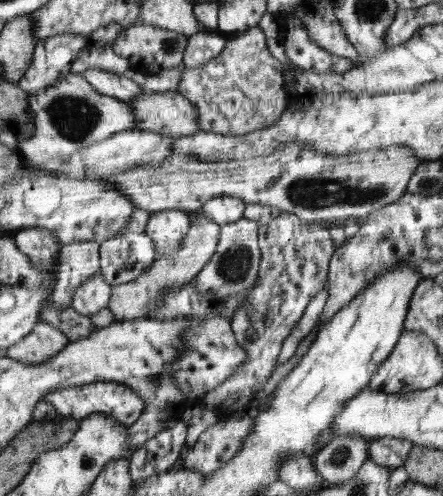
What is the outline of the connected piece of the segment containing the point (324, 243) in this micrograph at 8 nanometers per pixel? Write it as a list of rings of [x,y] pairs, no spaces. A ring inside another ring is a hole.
[[[289,213],[272,216],[258,224],[258,245],[261,246],[262,261],[261,270],[258,272],[257,286],[247,292],[245,306],[241,310],[237,309],[230,319],[234,336],[237,337],[240,346],[247,349],[247,357],[249,358],[244,367],[235,371],[221,386],[206,392],[201,404],[203,407],[215,410],[231,394],[249,395],[253,386],[266,384],[271,378],[271,374],[276,368],[283,340],[289,336],[298,320],[303,316],[311,299],[323,290],[325,281],[328,280],[329,264],[336,250],[333,240],[331,240],[330,227],[326,222],[305,221]]]

